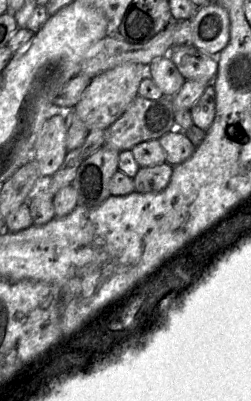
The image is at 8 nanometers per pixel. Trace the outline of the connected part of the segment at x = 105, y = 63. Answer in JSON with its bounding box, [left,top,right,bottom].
[80,19,178,78]

